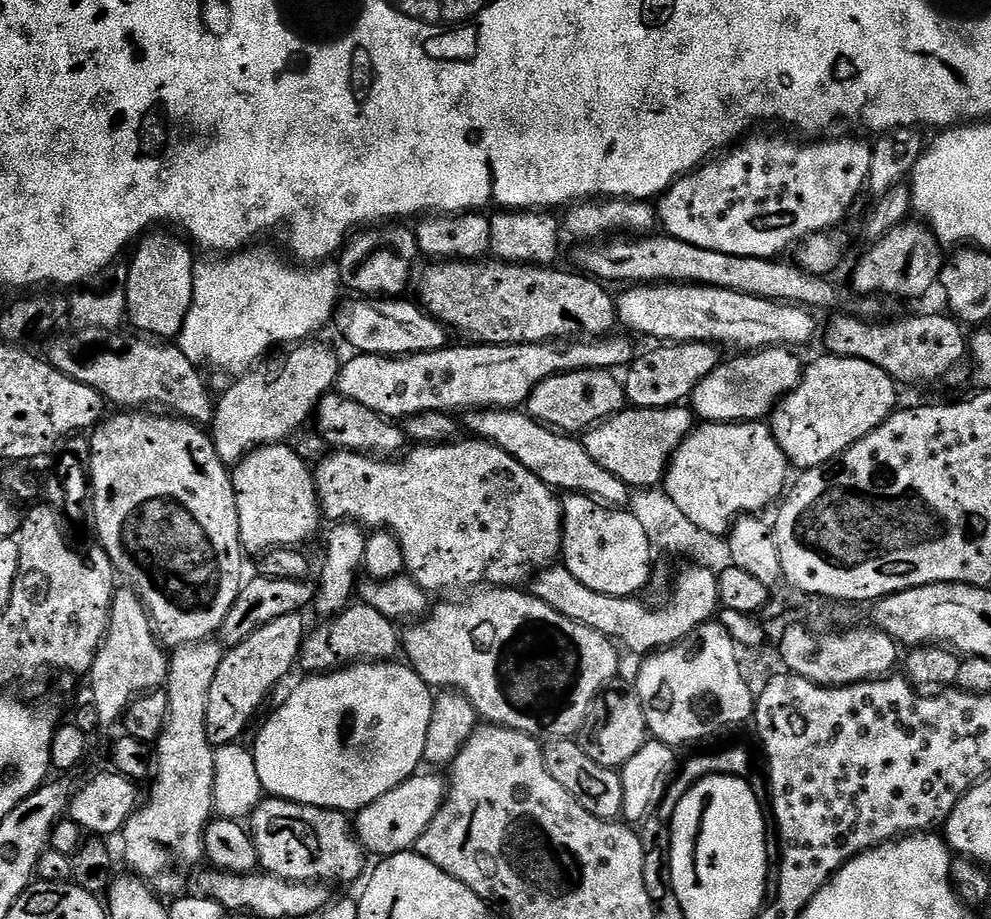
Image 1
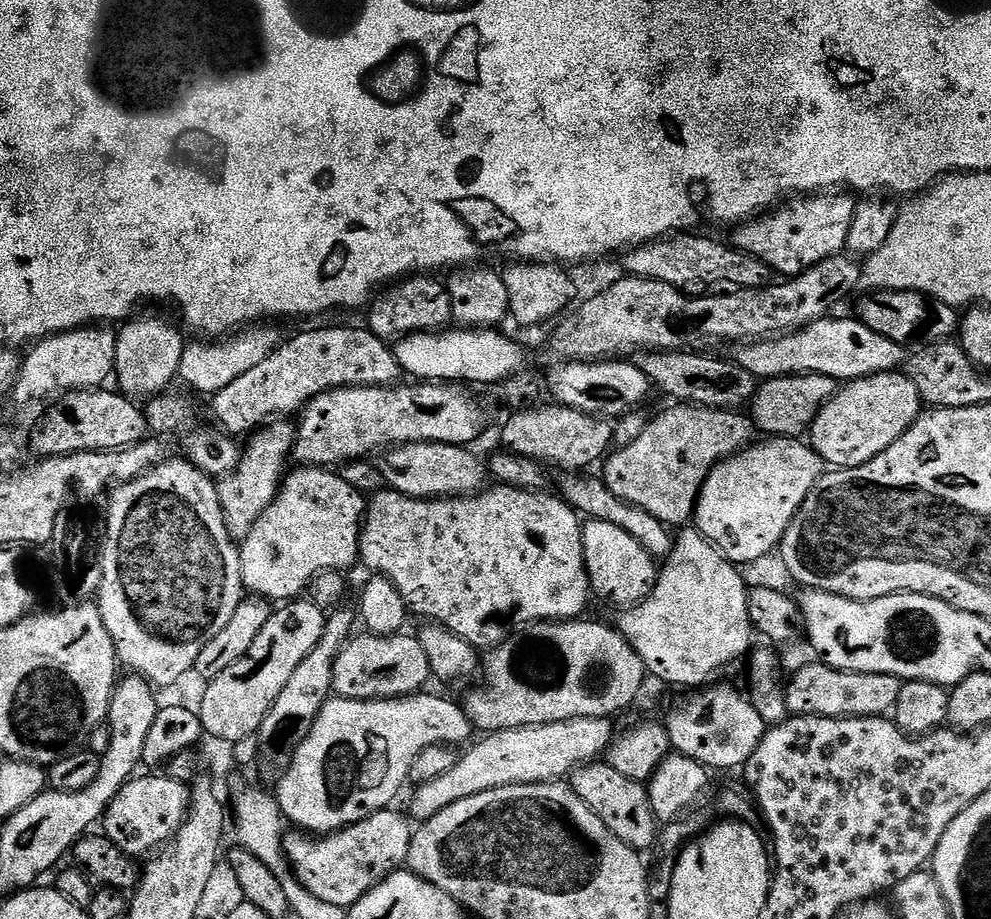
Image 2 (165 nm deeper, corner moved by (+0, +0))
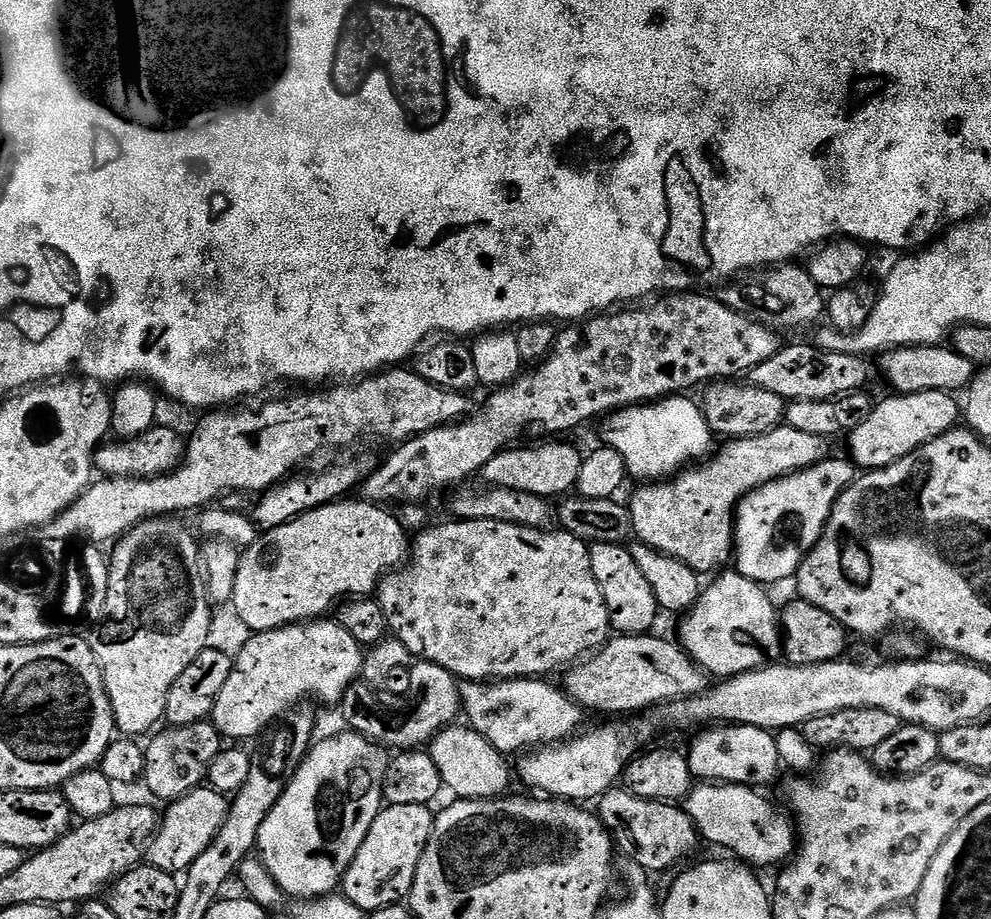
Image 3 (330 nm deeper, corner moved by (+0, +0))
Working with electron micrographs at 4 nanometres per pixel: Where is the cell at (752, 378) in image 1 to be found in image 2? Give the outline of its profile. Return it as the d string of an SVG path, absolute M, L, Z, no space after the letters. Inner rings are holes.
M813 372L805 376L779 376L763 381L752 397L750 419L759 431L761 428L765 432L765 437L803 437L811 429L814 418L820 413L824 403L836 394L837 387L837 381Z

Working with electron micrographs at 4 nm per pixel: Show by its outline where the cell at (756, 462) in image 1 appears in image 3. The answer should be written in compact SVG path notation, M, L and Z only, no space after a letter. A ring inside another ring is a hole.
M851 459L819 460L813 468L795 472L764 484L745 496L736 507L734 521L734 568L741 576L750 578L761 586L776 586L780 580L792 580L796 571L802 566L805 556L822 538L824 528L828 525L830 514L838 498L849 488L858 475L858 469Z

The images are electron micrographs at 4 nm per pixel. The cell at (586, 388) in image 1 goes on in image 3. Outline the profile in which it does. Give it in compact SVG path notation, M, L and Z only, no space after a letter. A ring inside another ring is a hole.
M540 444L537 448L511 448L499 452L484 467L482 479L485 485L506 490L524 490L526 494L538 494L545 498L563 497L577 487L582 452L574 445Z

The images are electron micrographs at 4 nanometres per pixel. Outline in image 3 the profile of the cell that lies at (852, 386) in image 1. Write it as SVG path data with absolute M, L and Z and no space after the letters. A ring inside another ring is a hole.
M938 390L918 394L888 394L852 433L847 433L852 463L860 470L885 468L926 446L926 442L946 434L962 420L962 404L956 399L953 393Z

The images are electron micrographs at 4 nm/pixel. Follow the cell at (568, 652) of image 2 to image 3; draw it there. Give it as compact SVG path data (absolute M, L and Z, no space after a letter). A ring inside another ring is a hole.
M616 634L609 639L608 643L603 648L592 653L591 656L575 663L571 668L567 669L563 673L564 681L562 681L562 687L567 692L568 697L579 704L581 708L592 712L640 712L643 708L652 708L655 704L660 706L667 706L672 700L681 700L687 696L697 696L700 692L707 692L710 687L710 677L704 669L698 667L692 657L684 651L683 647L679 643L673 642L671 644L668 640L659 640L656 634L641 634L639 636L626 636L623 634Z

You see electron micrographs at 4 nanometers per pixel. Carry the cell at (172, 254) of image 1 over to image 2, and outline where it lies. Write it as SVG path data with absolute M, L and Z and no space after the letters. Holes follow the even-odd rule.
M144 316L141 320L132 318L123 325L124 329L116 332L116 349L114 350L114 384L123 395L137 401L147 402L161 394L167 393L168 388L180 374L182 366L182 354L186 347L185 333L179 327L175 328L168 320L163 320L160 316Z

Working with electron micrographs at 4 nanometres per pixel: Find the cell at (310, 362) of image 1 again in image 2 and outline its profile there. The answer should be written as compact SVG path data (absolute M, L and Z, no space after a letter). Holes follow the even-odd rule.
M273 422L259 429L247 441L249 444L243 445L240 465L236 467L236 471L219 481L218 498L222 506L226 530L233 540L243 542L250 534L250 530L254 530L254 522L258 522L258 518L262 518L264 511L274 502L286 472L284 463L289 463L292 455L296 429L297 425L292 422Z

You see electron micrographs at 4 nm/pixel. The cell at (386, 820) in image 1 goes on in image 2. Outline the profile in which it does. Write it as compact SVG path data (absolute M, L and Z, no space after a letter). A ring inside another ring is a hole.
M580 718L567 720L565 724L539 724L485 735L480 738L484 740L477 739L467 749L469 752L465 756L461 755L442 778L426 782L415 789L416 797L412 800L411 815L416 815L417 821L423 822L446 810L446 806L454 806L454 802L462 802L462 798L470 798L474 794L515 784L550 784L563 781L571 777L577 768L599 761L607 753L614 739L612 723L611 719Z

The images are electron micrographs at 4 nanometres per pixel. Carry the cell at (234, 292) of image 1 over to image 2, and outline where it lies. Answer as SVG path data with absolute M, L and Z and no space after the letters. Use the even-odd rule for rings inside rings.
M249 326L237 331L227 342L212 342L207 348L204 344L189 343L182 354L179 379L185 380L196 392L215 394L221 392L234 378L242 378L246 370L254 370L281 343L282 336L272 326Z

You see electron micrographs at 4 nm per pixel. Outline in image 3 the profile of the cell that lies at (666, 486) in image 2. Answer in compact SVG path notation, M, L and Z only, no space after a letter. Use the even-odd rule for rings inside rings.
M785 422L779 428L770 430L766 434L728 440L720 453L717 451L709 455L699 466L689 466L663 482L641 483L637 487L640 489L636 488L631 493L631 500L627 504L635 539L639 543L658 550L664 556L686 562L686 566L690 566L695 572L701 574L707 574L707 572L716 574L727 569L734 560L734 521L736 507L740 501L764 484L807 468L813 468L819 460L829 455L828 448L824 444L827 444L825 437L794 430Z

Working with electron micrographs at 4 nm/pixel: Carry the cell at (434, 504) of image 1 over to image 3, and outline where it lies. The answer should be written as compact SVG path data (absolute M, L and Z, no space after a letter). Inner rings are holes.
M449 519L449 524L436 524L425 532L420 532L410 544L410 563L385 575L380 581L378 599L391 635L410 650L416 660L429 660L442 666L464 682L491 682L494 680L518 680L521 678L548 678L551 672L559 673L573 664L589 657L593 652L604 647L613 631L610 614L604 605L602 590L598 578L594 578L594 566L590 562L591 547L574 534L563 530L545 530L527 528L510 522L493 520L457 520Z

